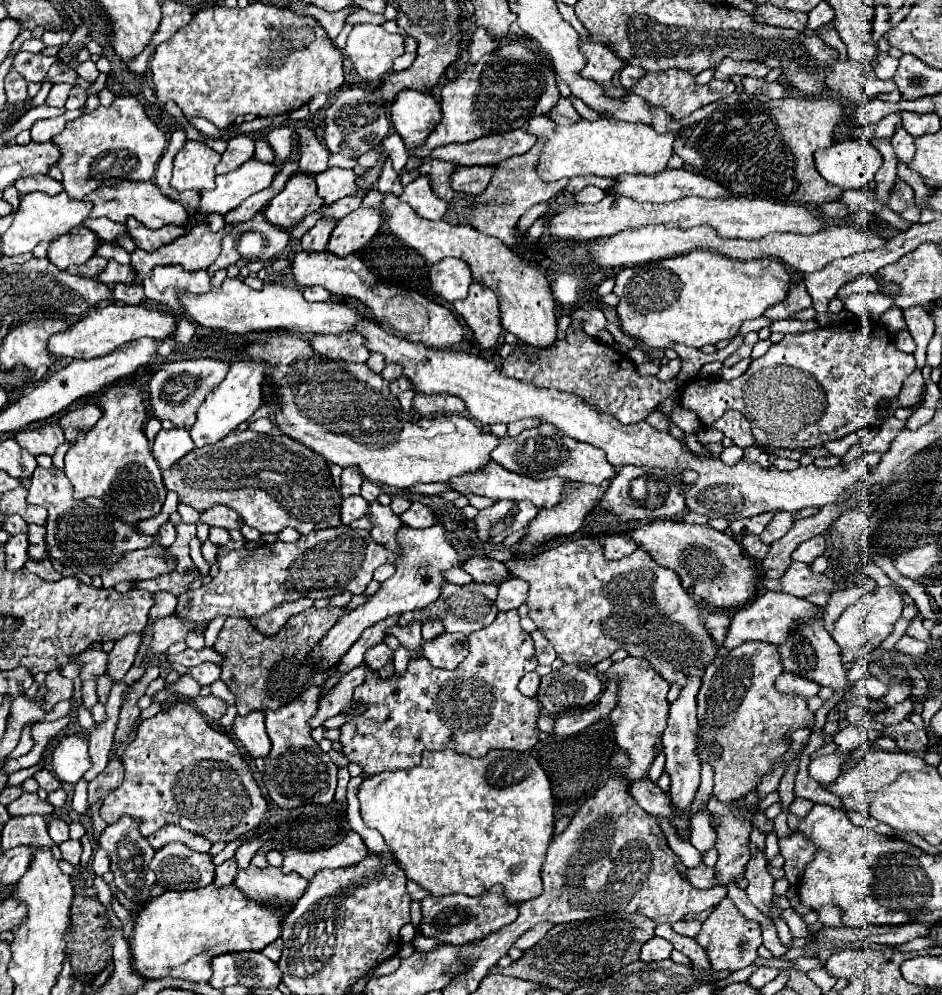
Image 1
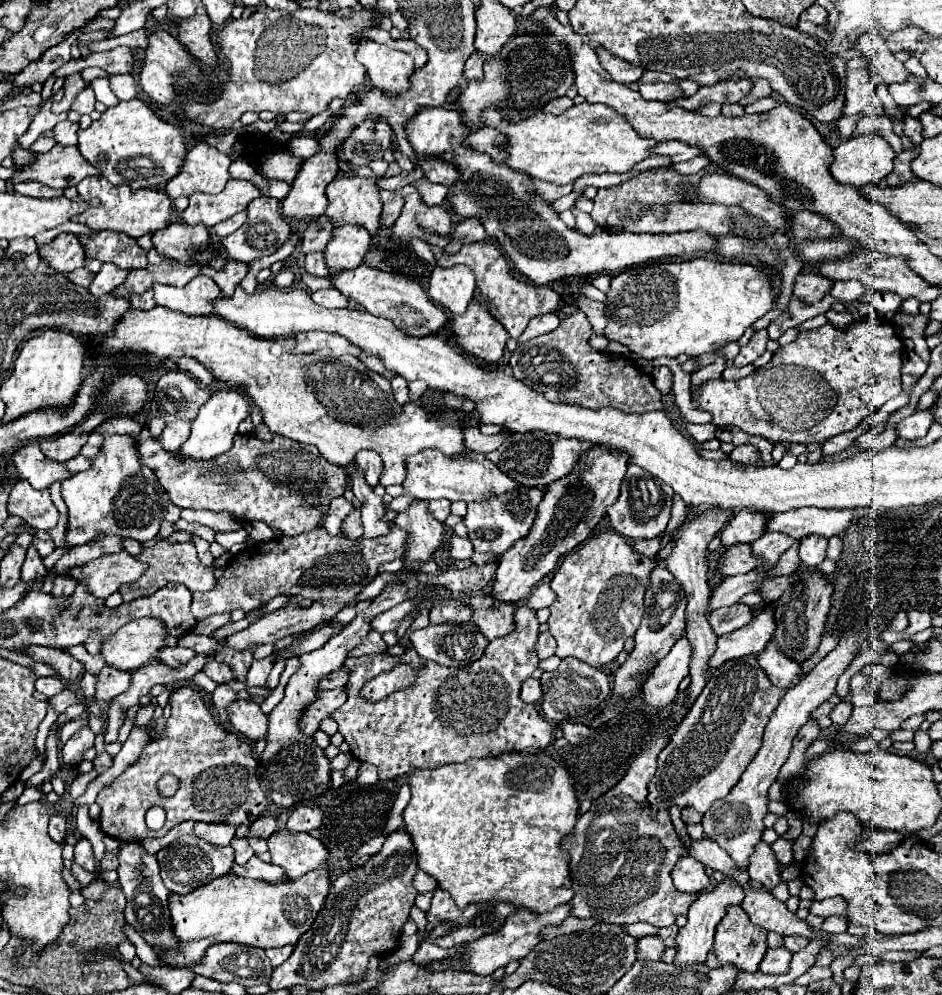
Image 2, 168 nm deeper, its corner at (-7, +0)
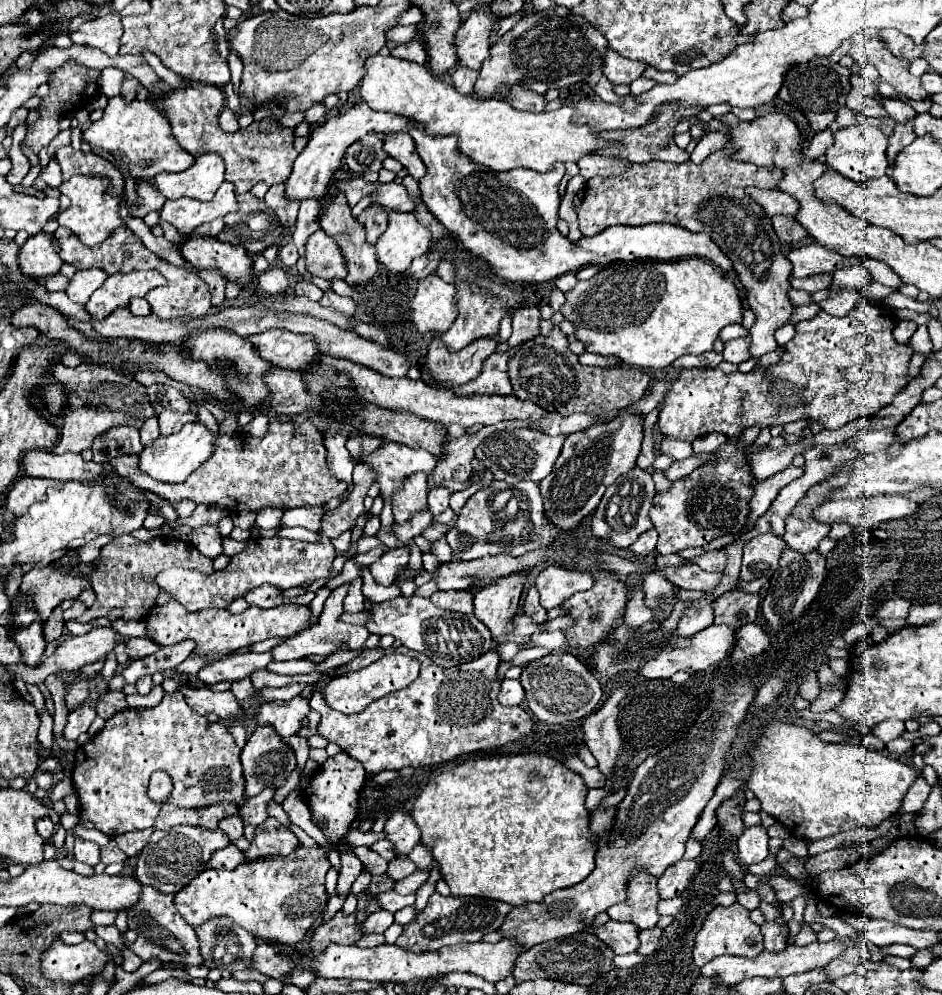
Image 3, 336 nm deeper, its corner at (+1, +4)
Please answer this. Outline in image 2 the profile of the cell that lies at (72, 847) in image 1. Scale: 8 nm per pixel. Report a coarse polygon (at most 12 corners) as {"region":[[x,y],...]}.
{"region":[[87,838],[75,844],[75,862],[95,870],[93,848]]}

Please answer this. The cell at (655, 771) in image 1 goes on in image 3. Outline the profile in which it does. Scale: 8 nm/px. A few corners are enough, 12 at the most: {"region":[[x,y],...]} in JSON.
{"region":[[681,858],[657,882],[661,898],[679,896],[697,870]]}

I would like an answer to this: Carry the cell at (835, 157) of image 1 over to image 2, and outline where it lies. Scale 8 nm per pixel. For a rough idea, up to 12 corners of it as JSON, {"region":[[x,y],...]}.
{"region":[[879,134],[833,150],[831,174],[863,188],[893,170],[895,152]]}

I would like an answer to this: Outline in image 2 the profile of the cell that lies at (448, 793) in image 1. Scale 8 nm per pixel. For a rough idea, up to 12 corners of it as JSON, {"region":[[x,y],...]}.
{"region":[[545,754],[409,776],[419,868],[457,906],[573,898],[579,800]]}

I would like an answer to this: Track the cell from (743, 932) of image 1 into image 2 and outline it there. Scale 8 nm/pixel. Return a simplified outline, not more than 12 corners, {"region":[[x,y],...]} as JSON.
{"region":[[741,906],[717,924],[707,966],[757,972],[767,932]]}

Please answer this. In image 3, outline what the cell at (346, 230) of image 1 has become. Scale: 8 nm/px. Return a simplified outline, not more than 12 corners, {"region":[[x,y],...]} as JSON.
{"region":[[323,230],[307,238],[307,270],[325,280],[345,278],[337,240]]}

